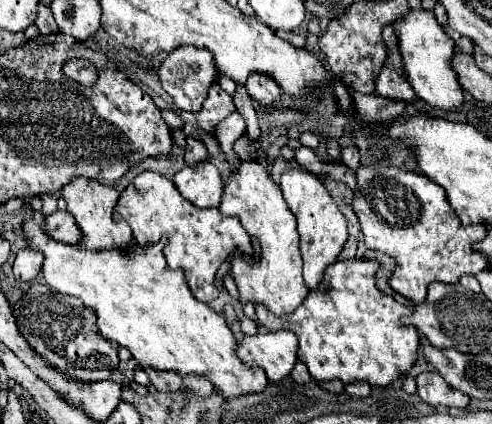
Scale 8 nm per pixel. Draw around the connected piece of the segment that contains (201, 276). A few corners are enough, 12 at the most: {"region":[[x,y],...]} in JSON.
{"region":[[141,172],[115,216],[139,246],[163,248],[201,302],[219,266],[253,256],[239,218],[189,204],[169,178]]}

